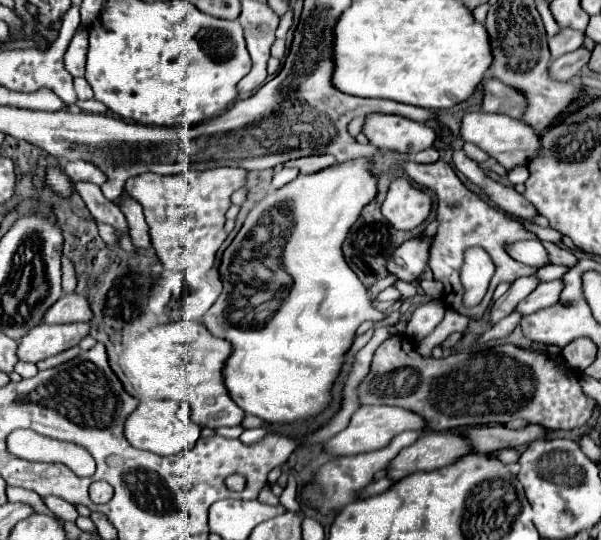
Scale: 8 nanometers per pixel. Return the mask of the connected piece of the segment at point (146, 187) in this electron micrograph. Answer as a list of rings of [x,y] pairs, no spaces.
[[[215,168],[215,170],[185,170],[175,176],[141,174],[129,178],[125,190],[143,206],[149,224],[151,244],[169,270],[197,270],[205,274],[215,260],[219,246],[225,242],[223,230],[225,212],[231,206],[231,194],[245,184],[243,168]]]

